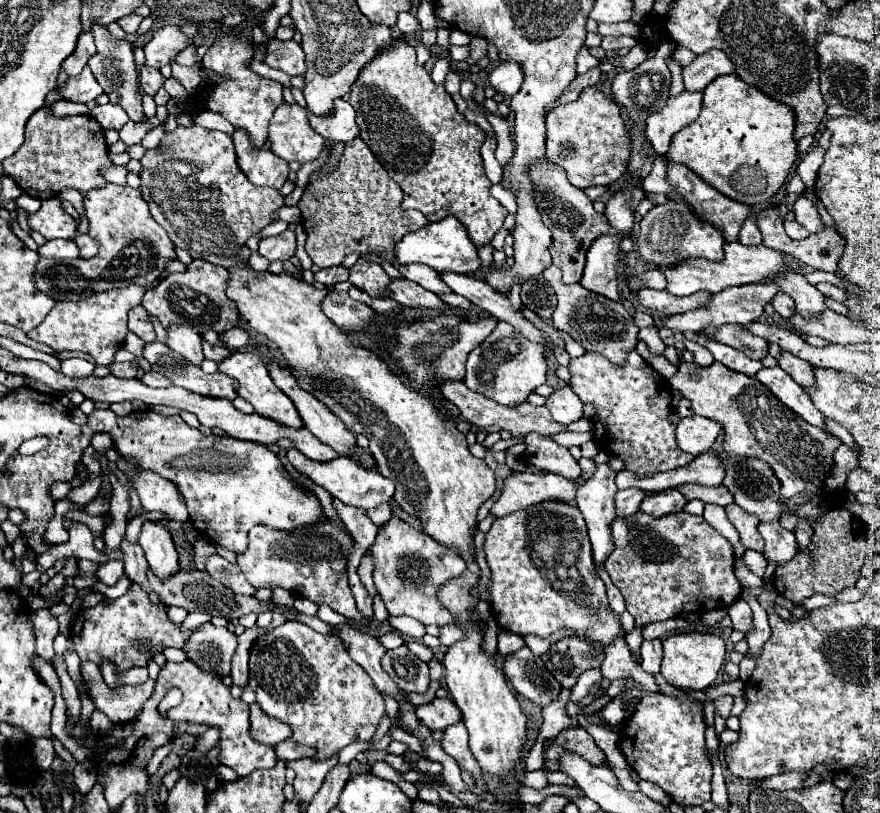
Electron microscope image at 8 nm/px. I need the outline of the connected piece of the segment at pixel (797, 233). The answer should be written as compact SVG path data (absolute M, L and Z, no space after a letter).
M796 220L792 222L784 222L784 228L786 228L786 234L792 238L792 240L804 240L810 232L806 232L806 228L802 228Z

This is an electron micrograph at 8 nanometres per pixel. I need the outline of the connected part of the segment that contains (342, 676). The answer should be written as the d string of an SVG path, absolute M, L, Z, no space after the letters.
M286 622L284 626L260 632L250 650L250 680L248 686L256 692L256 704L270 718L282 720L292 730L292 740L314 748L314 760L328 760L352 742L370 742L384 716L384 698L374 688L374 682L354 660L338 636L318 634L306 624Z

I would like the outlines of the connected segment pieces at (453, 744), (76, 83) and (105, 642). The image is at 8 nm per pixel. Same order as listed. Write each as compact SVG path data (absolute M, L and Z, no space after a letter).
M460 722L460 724L448 726L446 730L442 730L440 744L458 762L458 766L462 766L462 770L466 770L474 778L474 782L476 782L474 786L478 790L486 792L488 784L484 780L484 774L482 774L478 762L474 760L470 748L468 748L468 732L466 732L466 726Z
M86 66L78 76L72 76L66 80L64 86L56 88L56 92L60 94L60 98L64 100L72 100L72 102L90 102L94 100L98 94L102 94L100 84L96 82L94 74L90 72L90 68Z
M134 586L114 602L96 604L94 608L78 612L72 642L82 662L92 660L100 666L104 660L110 660L118 672L126 672L132 666L144 666L142 656L162 652L168 646L182 648L190 632L192 630L182 632L178 624L168 622L166 608L152 608L146 592L140 586Z

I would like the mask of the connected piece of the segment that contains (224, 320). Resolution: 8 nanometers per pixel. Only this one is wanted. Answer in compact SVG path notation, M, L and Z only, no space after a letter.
M196 258L186 266L186 272L168 274L156 286L146 290L142 306L148 310L150 316L158 318L164 328L170 328L170 324L186 324L198 334L204 334L208 330L216 330L218 334L222 334L238 326L240 322L236 304L232 304L232 300L226 296L228 280L230 272L226 268Z

